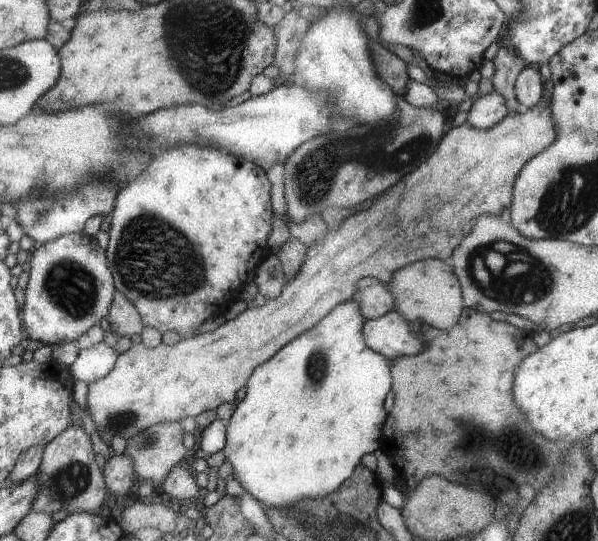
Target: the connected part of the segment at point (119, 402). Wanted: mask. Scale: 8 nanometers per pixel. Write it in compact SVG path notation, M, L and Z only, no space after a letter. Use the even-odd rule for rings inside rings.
M540 102L527 108L522 114L507 114L487 129L477 129L470 123L453 126L440 139L434 152L414 172L410 172L406 178L388 188L370 208L348 216L337 228L329 226L321 242L307 248L304 262L298 272L292 280L284 283L278 296L267 299L260 307L248 305L234 319L225 321L211 332L183 337L173 345L160 343L156 348L150 348L143 342L134 343L130 350L119 355L110 374L88 384L85 406L99 430L99 437L106 443L114 436L122 436L128 440L152 425L179 421L187 416L195 417L204 410L215 410L223 402L232 402L236 398L236 392L245 386L245 382L258 365L268 361L297 334L311 329L339 302L352 298L358 290L358 282L362 279L374 277L388 283L398 270L414 261L430 258L429 256L442 258L443 261L450 257L464 236L471 231L471 224L481 214L498 217L504 208L509 208L512 202L513 182L517 174L525 166L526 161L540 153L554 140L555 128L548 102ZM420 218L428 218L432 226L418 224Z

